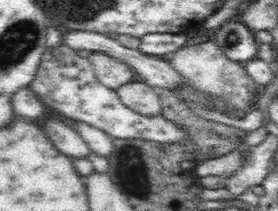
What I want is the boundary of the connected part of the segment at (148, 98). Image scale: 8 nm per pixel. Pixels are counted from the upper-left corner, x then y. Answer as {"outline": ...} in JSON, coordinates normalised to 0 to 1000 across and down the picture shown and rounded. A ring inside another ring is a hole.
{"outline":[[[471,384],[417,427],[435,483],[486,531],[558,550],[583,531],[579,469],[561,417],[518,389]]]}

